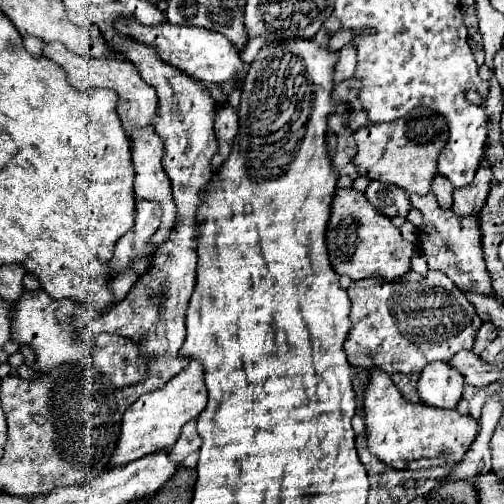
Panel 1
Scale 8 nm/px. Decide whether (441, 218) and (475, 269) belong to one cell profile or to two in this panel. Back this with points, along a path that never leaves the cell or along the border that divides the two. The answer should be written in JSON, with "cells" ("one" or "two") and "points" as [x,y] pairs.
{"cells":"one","points":[[445,226],[454,230],[475,262]]}

